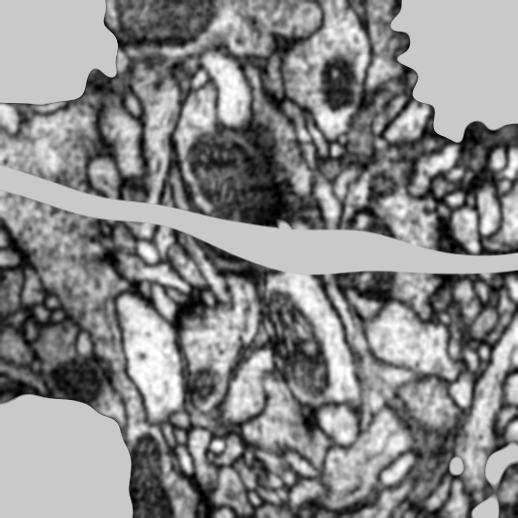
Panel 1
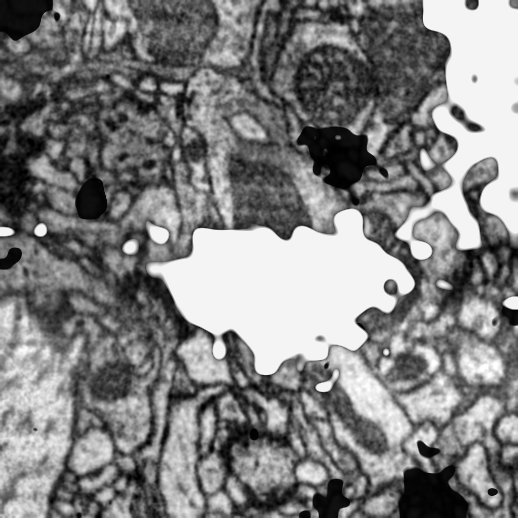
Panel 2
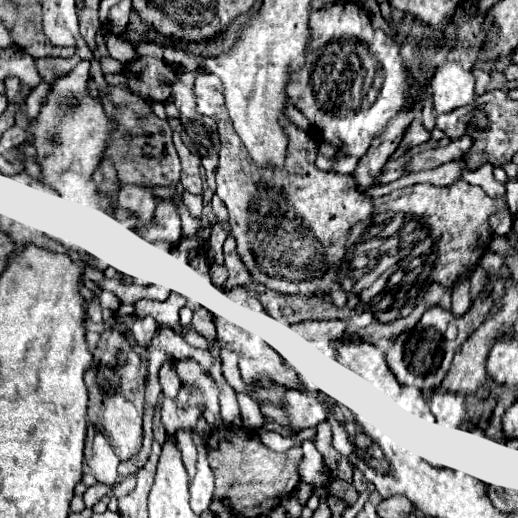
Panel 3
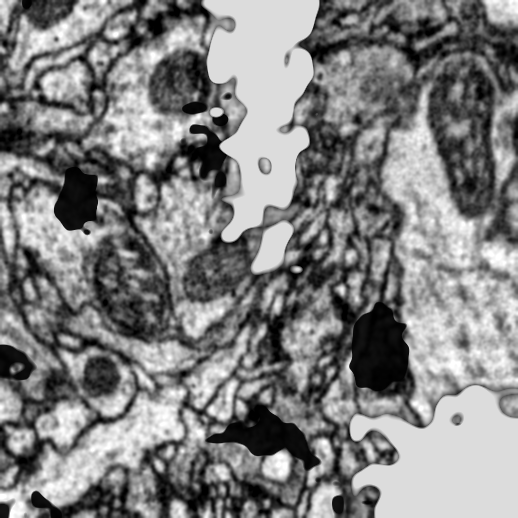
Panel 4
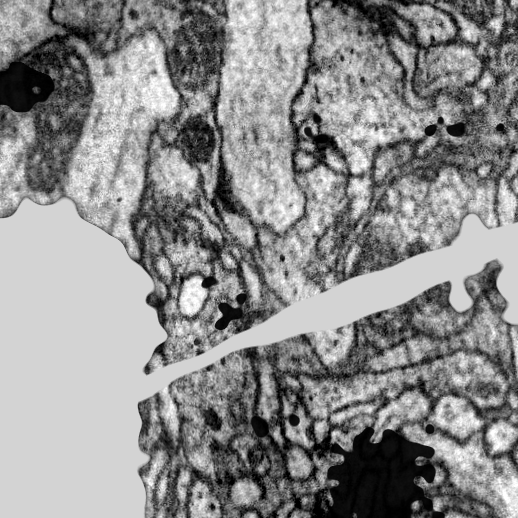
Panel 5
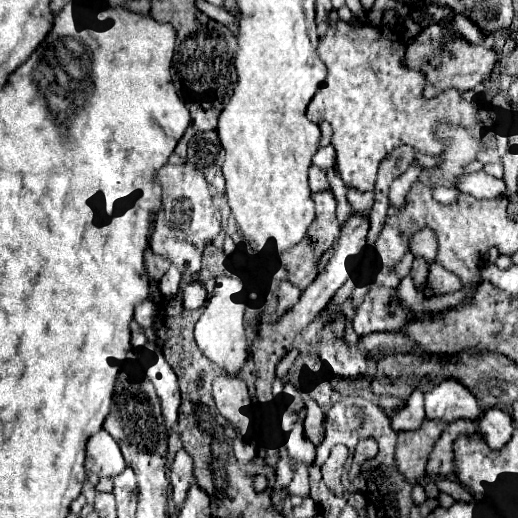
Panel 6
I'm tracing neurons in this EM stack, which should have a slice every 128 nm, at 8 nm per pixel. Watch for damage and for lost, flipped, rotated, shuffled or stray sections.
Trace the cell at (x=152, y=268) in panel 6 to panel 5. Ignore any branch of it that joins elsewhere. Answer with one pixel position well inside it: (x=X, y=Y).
(x=153, y=243)

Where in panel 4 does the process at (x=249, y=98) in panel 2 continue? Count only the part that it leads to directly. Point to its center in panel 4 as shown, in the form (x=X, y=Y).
(x=211, y=261)

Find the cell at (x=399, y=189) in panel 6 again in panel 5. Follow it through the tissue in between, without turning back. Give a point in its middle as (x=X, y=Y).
(x=424, y=147)

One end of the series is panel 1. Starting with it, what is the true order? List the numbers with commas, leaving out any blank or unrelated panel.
1, 2, 3, 4, 5, 6

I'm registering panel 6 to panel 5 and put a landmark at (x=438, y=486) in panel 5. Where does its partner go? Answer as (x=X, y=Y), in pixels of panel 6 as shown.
(x=436, y=482)

